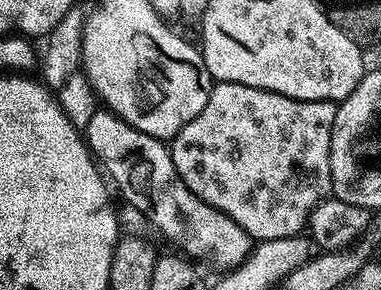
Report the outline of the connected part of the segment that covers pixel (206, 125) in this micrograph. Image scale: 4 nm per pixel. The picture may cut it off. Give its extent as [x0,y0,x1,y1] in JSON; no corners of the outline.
[169,81,338,242]

